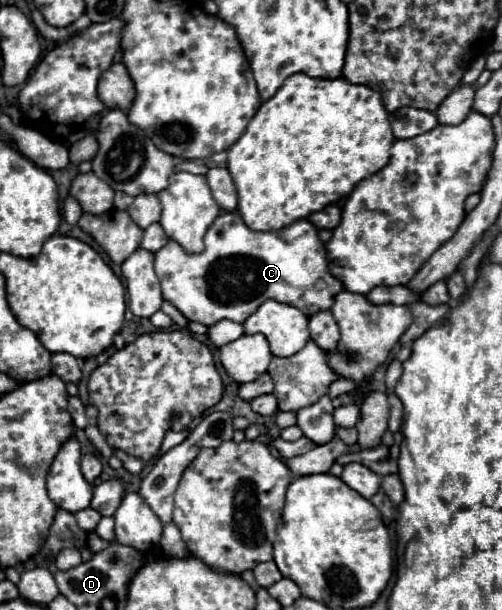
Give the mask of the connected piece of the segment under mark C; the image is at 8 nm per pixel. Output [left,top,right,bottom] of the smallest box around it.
[155,212,343,326]

